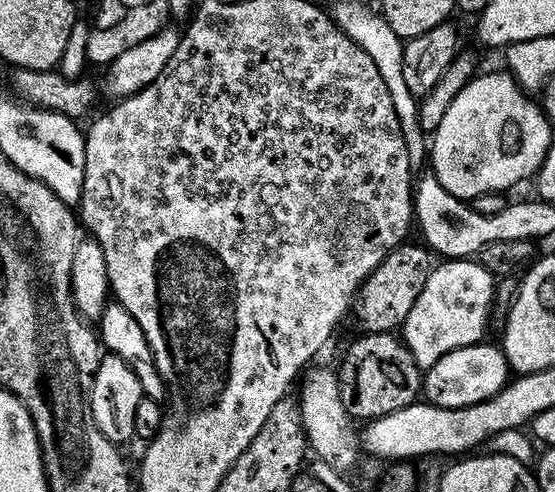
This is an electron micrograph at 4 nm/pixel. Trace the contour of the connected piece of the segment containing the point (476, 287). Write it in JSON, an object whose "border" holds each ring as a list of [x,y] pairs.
{"border":[[[452,258],[431,269],[412,310],[400,326],[401,339],[406,341],[419,368],[431,368],[444,354],[483,339],[494,283],[495,277],[489,269],[470,258]]]}

